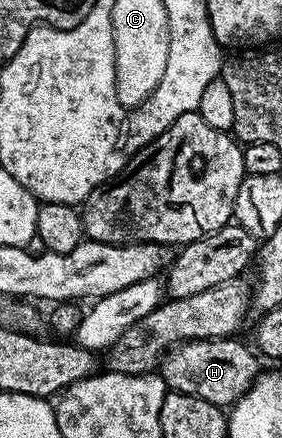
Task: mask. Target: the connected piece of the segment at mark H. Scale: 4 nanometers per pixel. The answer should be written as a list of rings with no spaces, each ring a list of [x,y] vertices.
[[[208,338],[206,342],[180,342],[161,359],[161,377],[172,391],[192,394],[220,408],[230,408],[251,389],[257,377],[257,354],[250,345],[242,346],[230,338]]]

